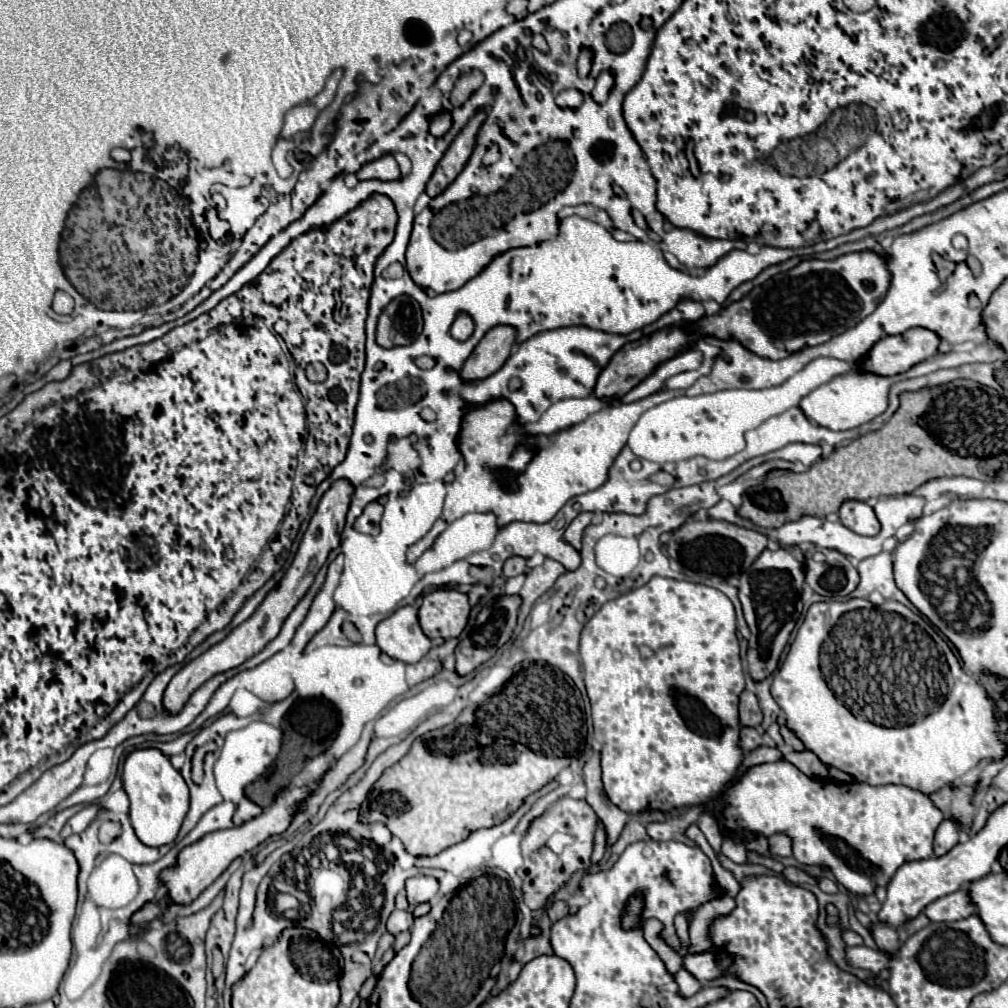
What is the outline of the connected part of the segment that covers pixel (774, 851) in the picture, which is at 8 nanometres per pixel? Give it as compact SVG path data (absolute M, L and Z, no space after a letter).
M774 834L768 838L772 856L792 856L792 838L786 834Z

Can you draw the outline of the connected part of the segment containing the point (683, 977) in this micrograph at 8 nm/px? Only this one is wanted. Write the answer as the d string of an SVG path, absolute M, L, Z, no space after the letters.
M682 968L676 974L676 984L678 984L678 994L682 998L690 998L700 990L700 982L696 978L690 978L690 974L686 974L686 970L682 970Z

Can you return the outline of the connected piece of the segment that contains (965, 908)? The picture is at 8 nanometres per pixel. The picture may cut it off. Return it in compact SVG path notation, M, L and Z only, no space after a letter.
M958 890L934 900L930 906L924 908L924 914L932 922L954 922L974 914L974 906L970 906L970 898L966 898L966 892Z

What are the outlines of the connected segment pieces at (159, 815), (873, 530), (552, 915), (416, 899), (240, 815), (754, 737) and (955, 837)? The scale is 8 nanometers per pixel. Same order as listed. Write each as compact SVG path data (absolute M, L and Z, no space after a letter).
M156 748L134 750L124 762L122 782L130 798L130 822L138 840L152 848L172 844L188 812L188 786L180 772Z
M848 500L842 504L840 522L860 536L876 536L880 532L880 522L874 510L860 500Z
M556 902L556 904L550 906L550 910L548 910L550 922L556 922L556 920L560 920L564 916L568 916L568 904L566 902Z
M414 876L406 880L406 892L410 906L430 902L438 894L438 880L434 876Z
M244 798L244 800L238 804L238 810L236 810L236 814L234 814L234 826L242 826L244 822L248 822L248 820L260 816L260 814L262 814L262 808L260 808L258 804L254 804L252 800Z
M742 728L740 730L740 748L744 752L750 752L750 750L758 748L760 742L762 742L762 736L758 734L756 728Z
M944 818L942 824L936 830L936 838L934 838L934 854L942 856L948 850L952 850L958 842L960 842L960 832L962 832L962 824L950 818Z

